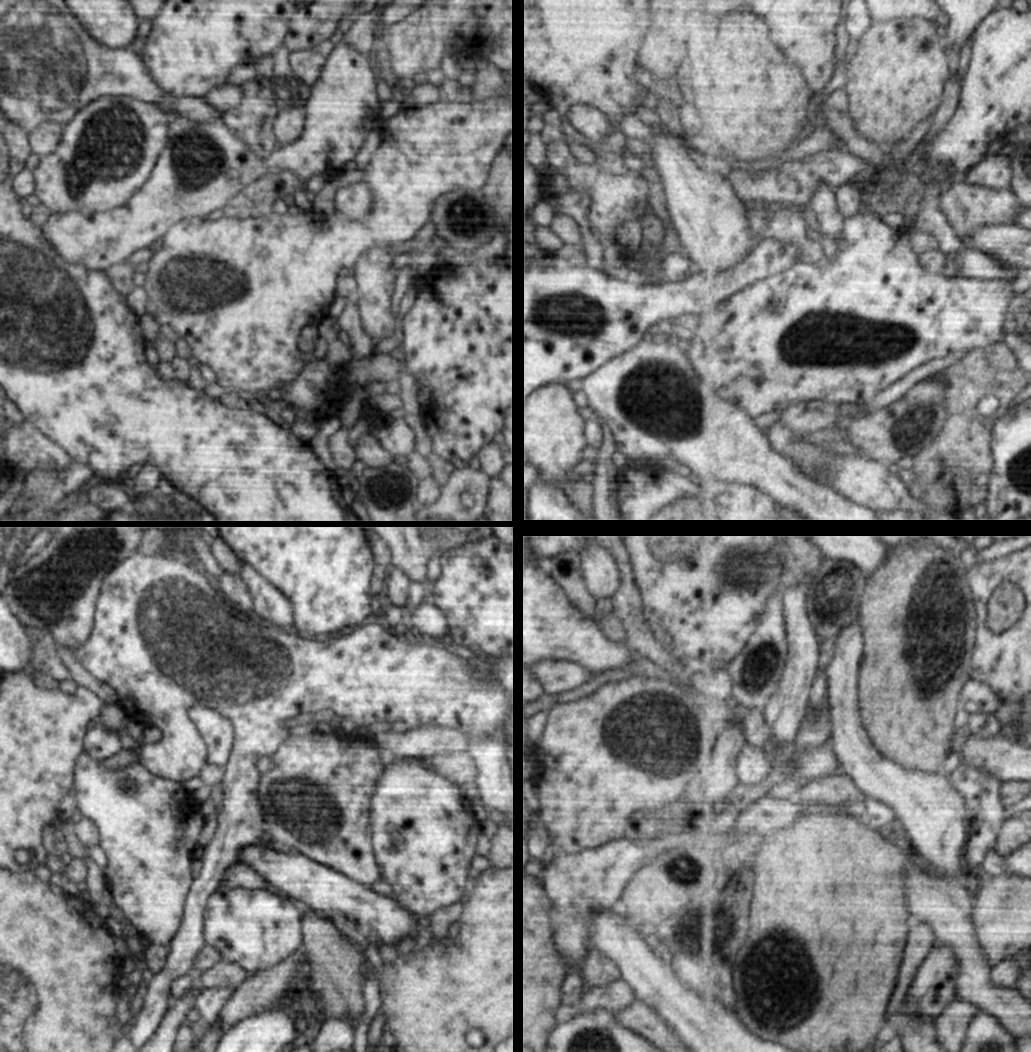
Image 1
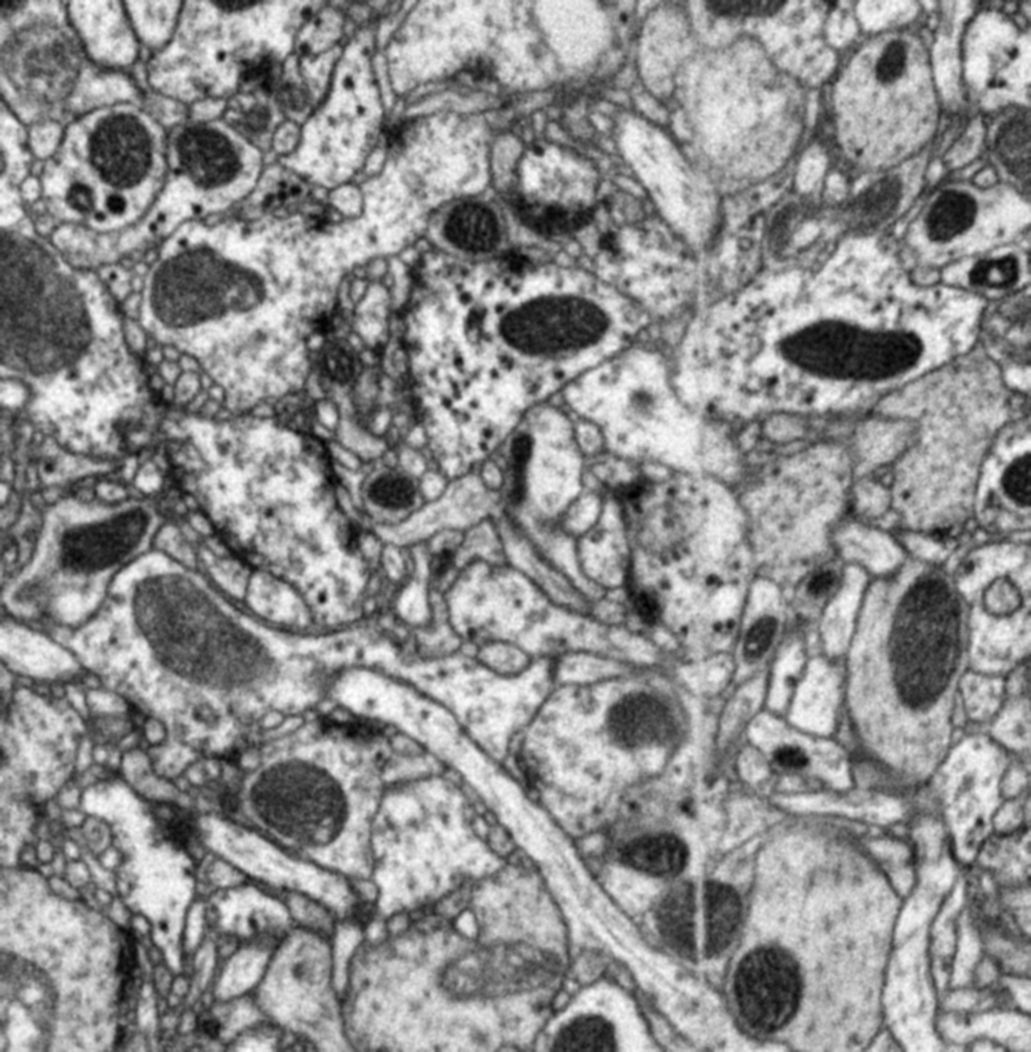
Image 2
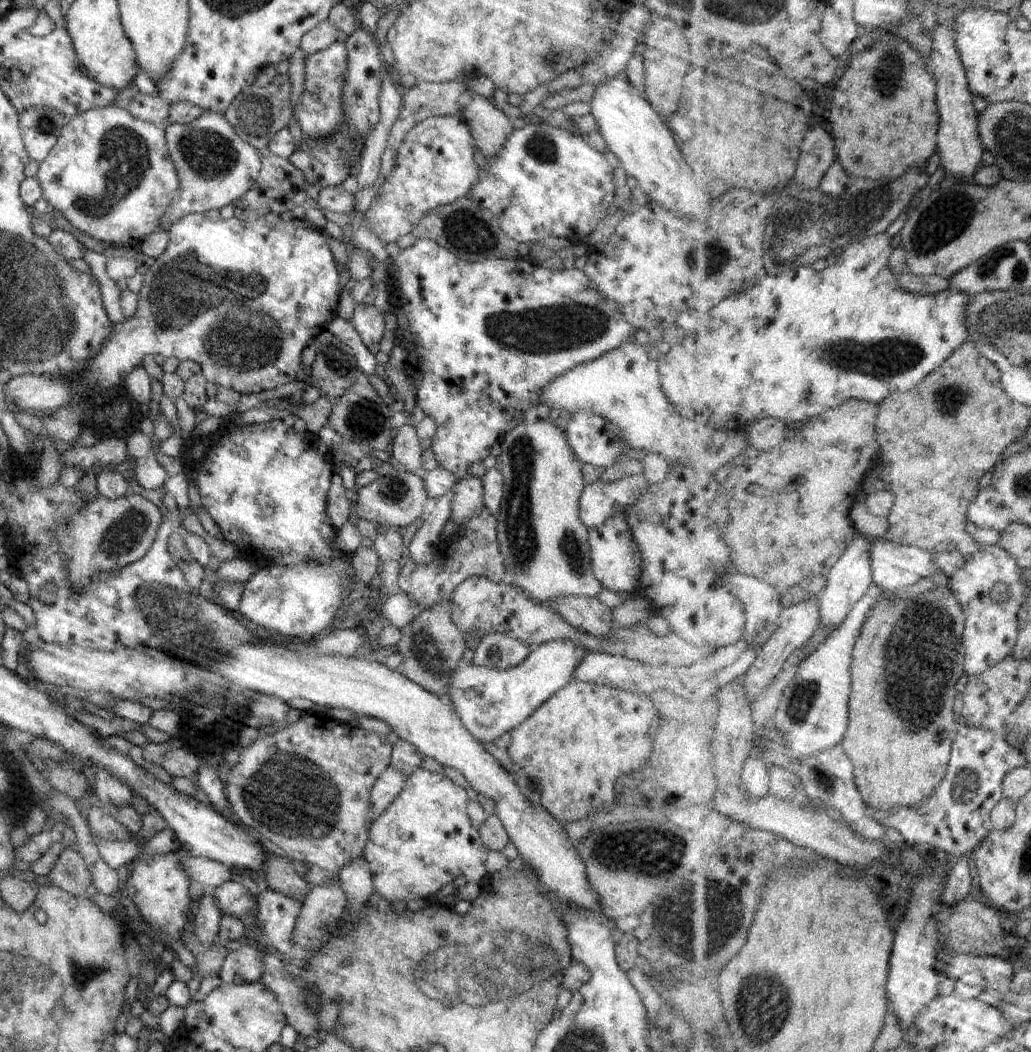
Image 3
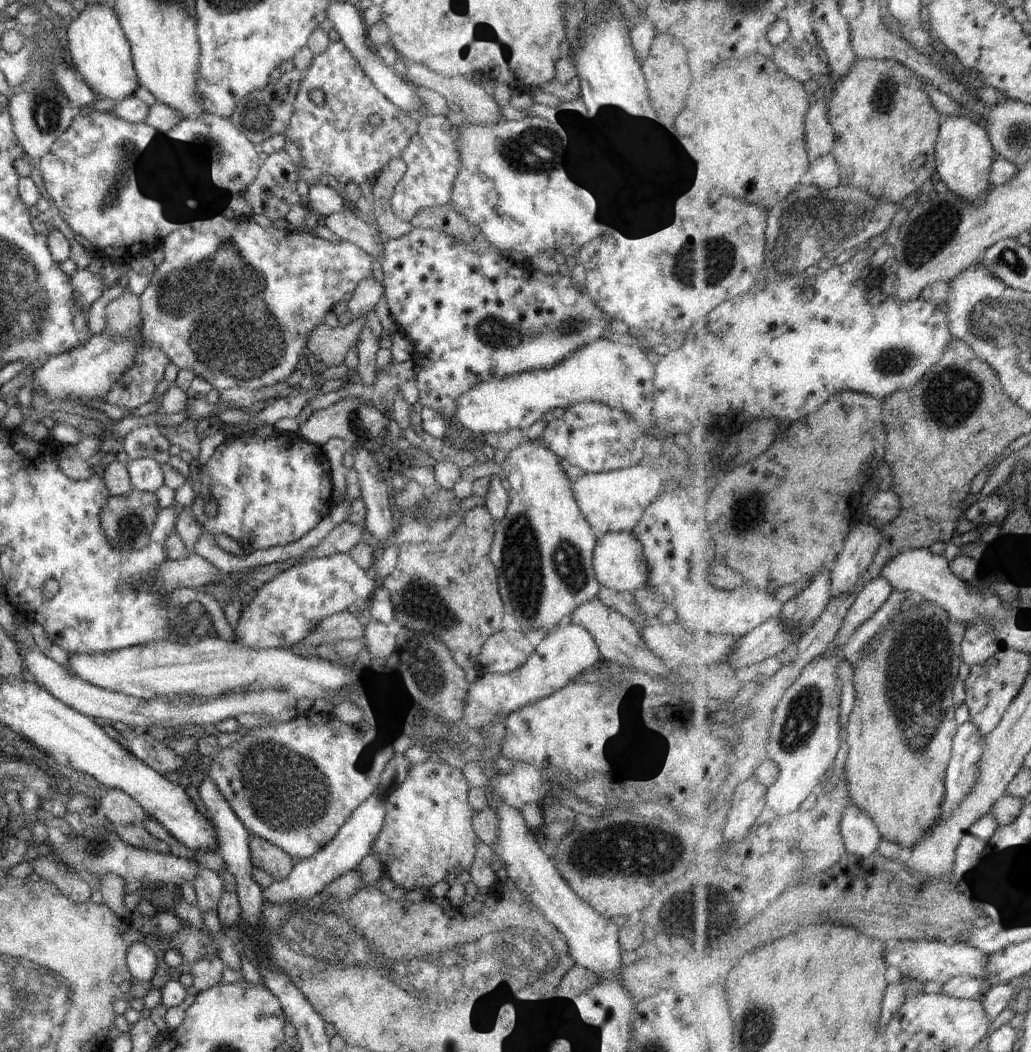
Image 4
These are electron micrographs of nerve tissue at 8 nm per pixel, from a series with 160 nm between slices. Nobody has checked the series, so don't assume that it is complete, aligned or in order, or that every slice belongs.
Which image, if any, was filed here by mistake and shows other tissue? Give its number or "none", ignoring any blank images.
none

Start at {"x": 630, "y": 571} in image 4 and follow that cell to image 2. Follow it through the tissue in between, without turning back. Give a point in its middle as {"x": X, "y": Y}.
{"x": 604, "y": 557}

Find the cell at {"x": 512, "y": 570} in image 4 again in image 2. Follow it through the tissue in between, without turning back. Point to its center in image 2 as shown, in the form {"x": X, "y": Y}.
{"x": 543, "y": 473}

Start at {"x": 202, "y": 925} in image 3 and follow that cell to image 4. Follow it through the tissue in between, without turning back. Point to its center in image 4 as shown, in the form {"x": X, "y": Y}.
{"x": 207, "y": 885}

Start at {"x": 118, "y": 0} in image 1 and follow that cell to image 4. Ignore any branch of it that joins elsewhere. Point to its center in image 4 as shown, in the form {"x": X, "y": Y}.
{"x": 99, "y": 52}

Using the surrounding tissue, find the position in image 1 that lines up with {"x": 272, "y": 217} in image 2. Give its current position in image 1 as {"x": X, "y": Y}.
{"x": 268, "y": 211}

